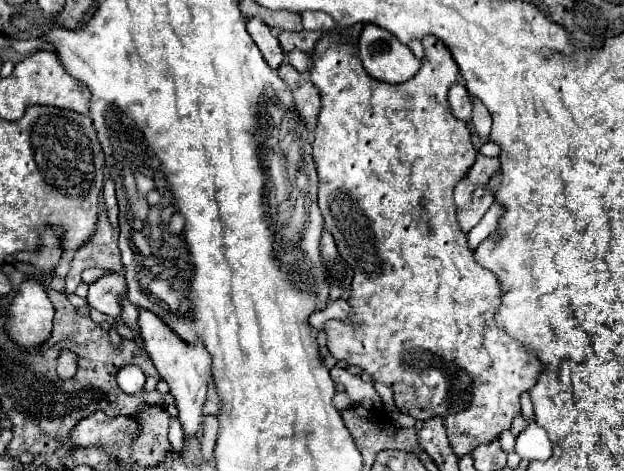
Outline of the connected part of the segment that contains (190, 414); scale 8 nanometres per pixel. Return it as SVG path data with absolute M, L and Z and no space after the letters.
M141 308L139 310L139 328L141 328L141 338L145 344L145 352L153 360L153 366L157 368L159 376L169 384L171 394L177 400L179 408L179 420L187 436L201 438L203 434L203 402L207 396L207 384L211 380L211 356L205 350L201 342L189 344L181 340L173 330L157 320L157 314Z

